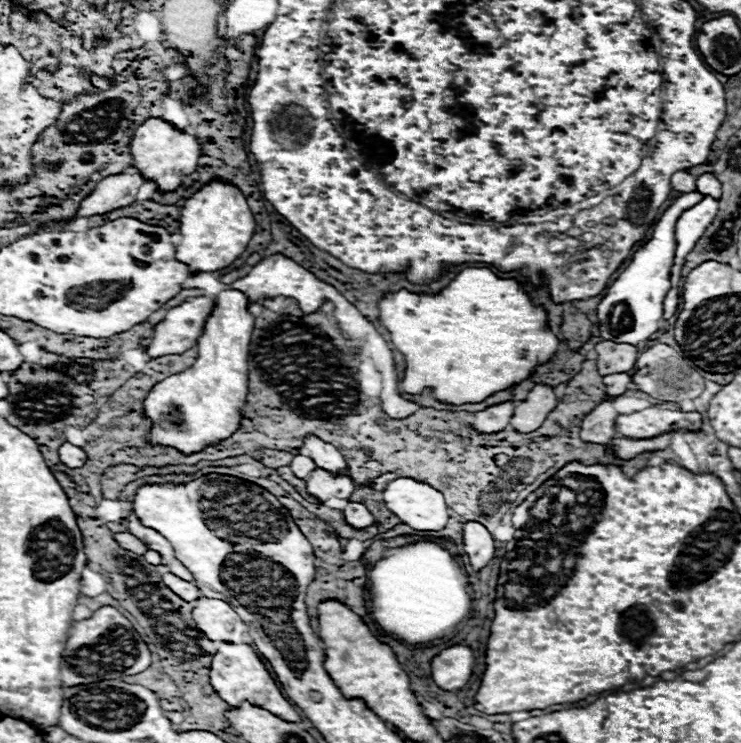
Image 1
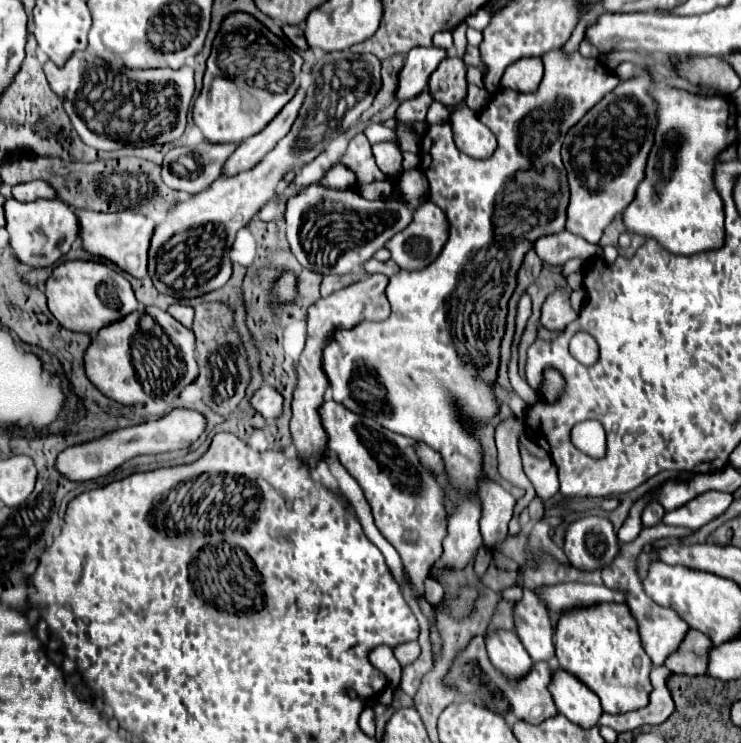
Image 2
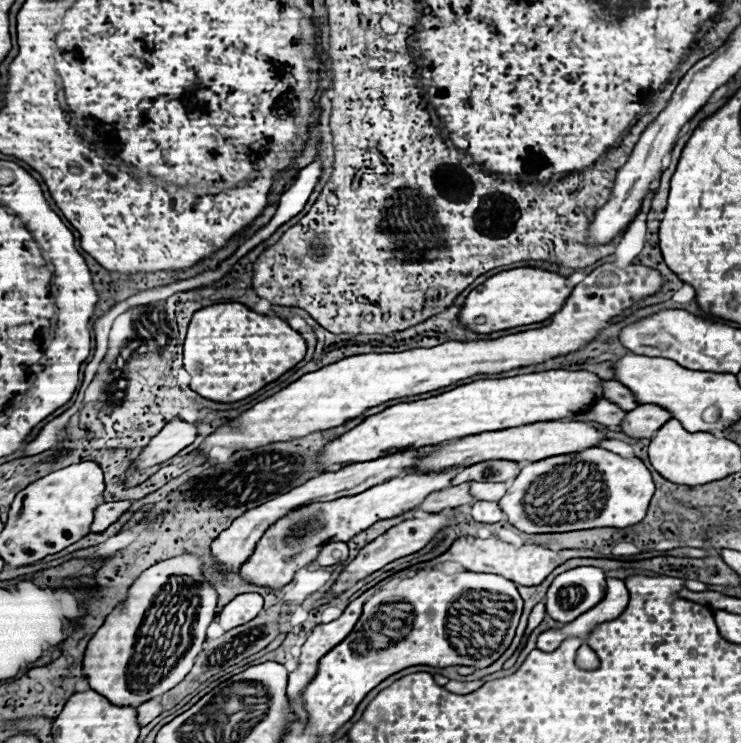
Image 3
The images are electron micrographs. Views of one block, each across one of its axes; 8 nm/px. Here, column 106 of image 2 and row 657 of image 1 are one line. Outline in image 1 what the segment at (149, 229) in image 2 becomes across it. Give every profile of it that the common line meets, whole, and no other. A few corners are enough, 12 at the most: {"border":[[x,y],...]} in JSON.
{"border":[[222,642],[210,684],[230,706],[244,700],[300,722],[260,656]]}

